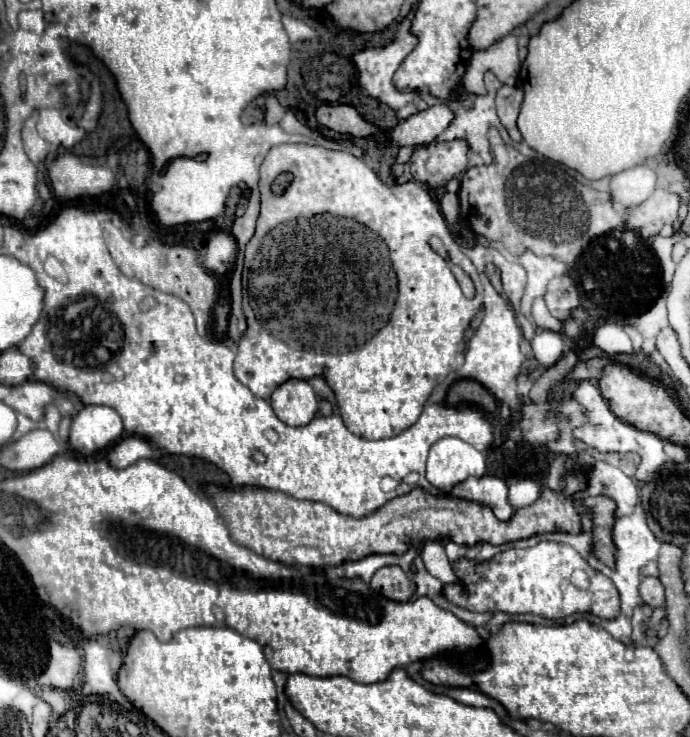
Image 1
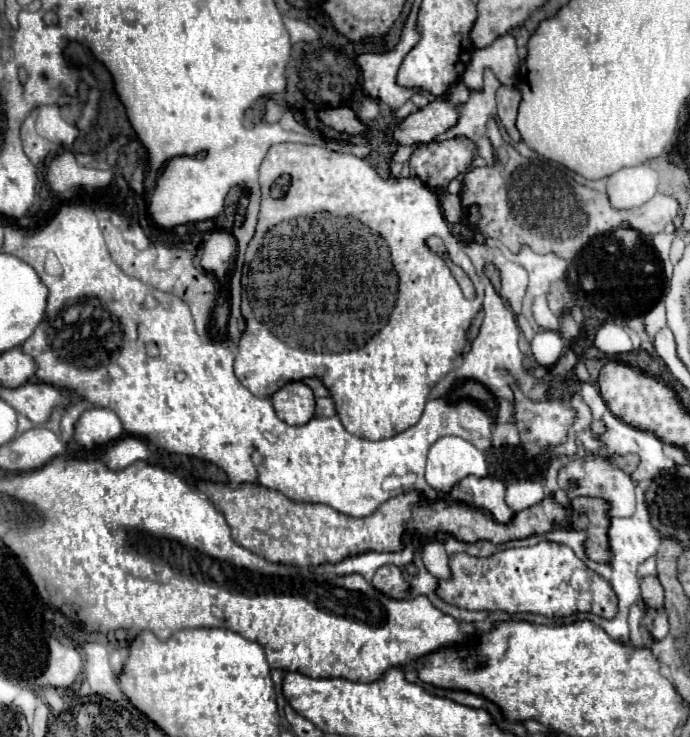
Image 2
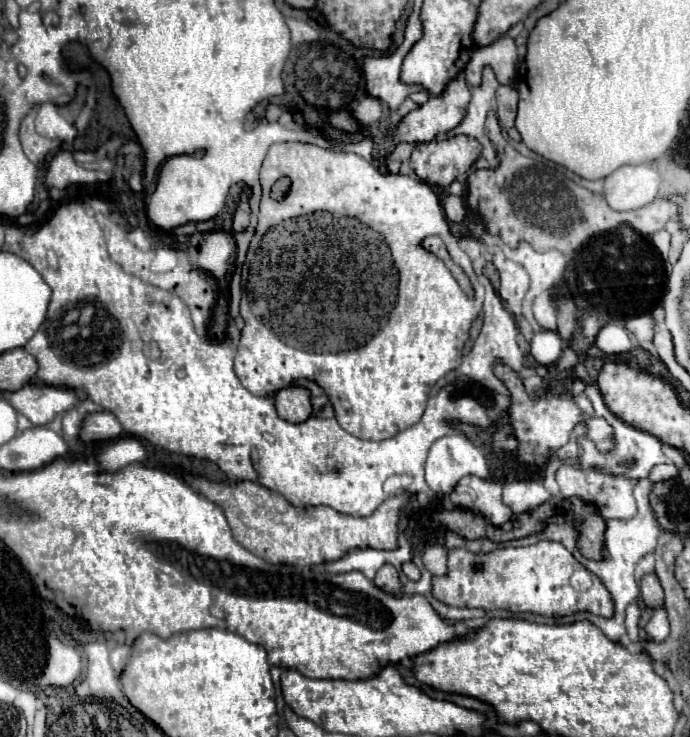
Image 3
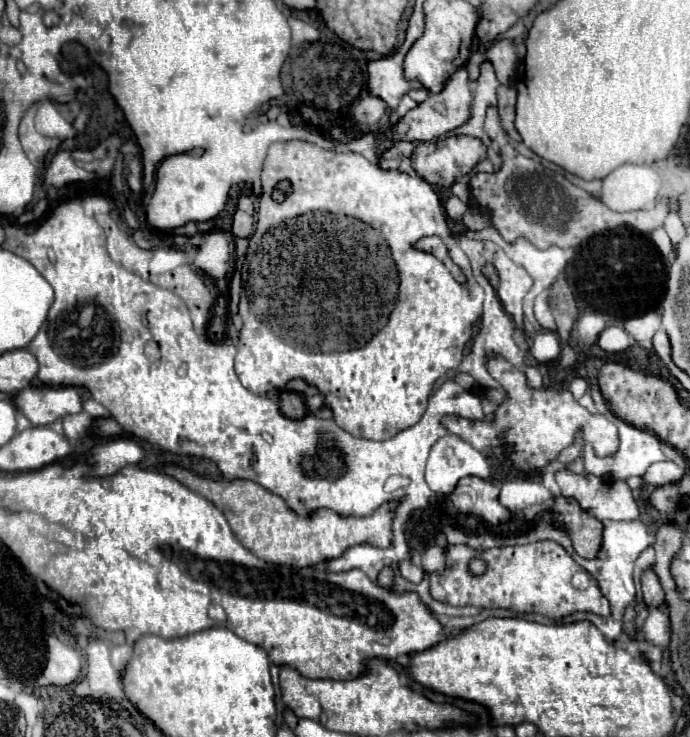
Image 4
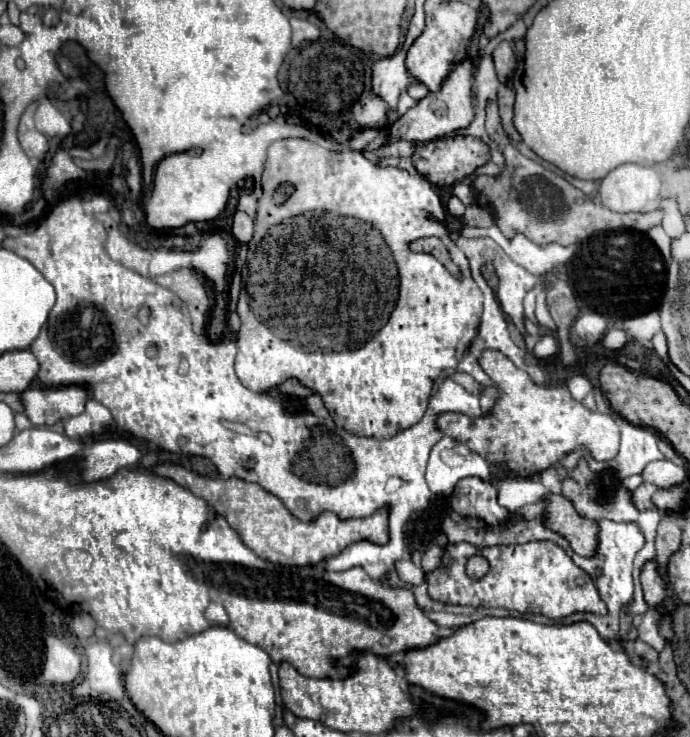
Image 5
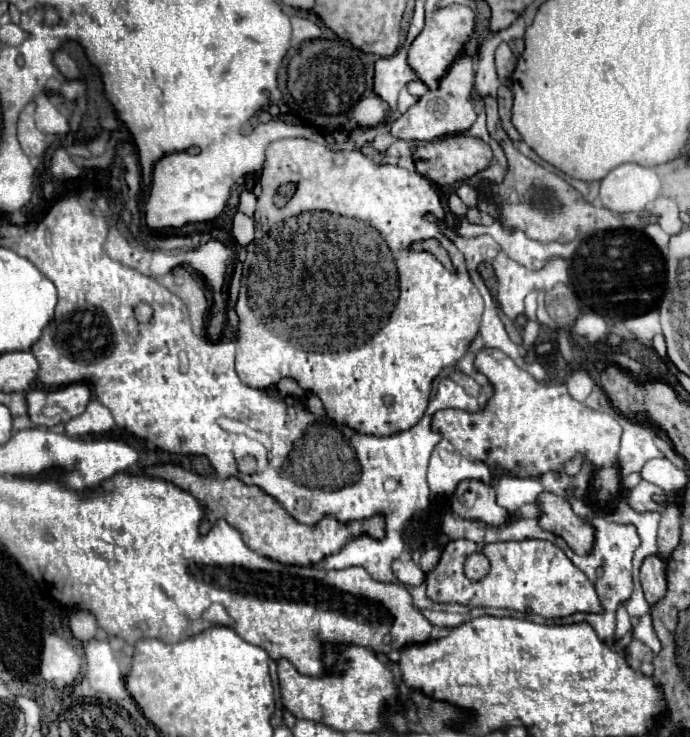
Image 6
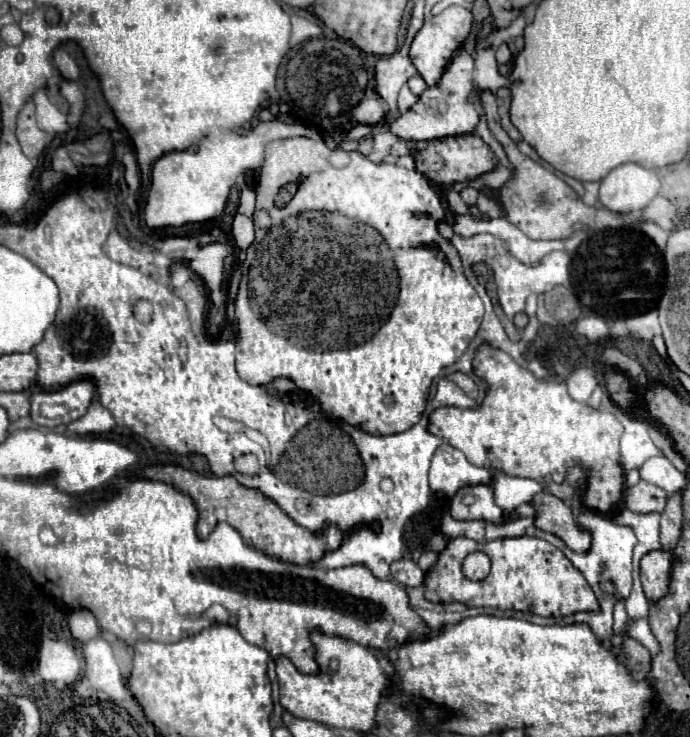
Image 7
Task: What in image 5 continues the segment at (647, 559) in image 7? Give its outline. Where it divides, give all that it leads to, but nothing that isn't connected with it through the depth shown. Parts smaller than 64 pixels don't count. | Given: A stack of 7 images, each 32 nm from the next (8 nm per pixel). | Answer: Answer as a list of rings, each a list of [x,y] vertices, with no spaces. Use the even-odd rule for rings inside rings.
[[[648,560],[640,572],[640,582],[644,590],[644,598],[648,606],[658,606],[666,598],[666,584],[660,574],[660,564],[656,560]]]

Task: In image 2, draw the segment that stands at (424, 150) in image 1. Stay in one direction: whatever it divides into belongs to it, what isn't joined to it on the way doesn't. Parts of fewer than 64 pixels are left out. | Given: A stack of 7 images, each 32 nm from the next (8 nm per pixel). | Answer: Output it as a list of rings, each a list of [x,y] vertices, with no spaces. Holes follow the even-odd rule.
[[[464,136],[420,144],[412,152],[410,170],[428,186],[446,188],[458,174],[464,174],[476,154],[476,144]]]

